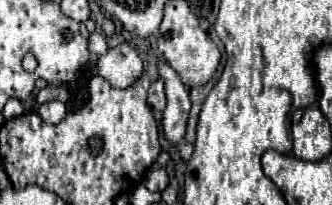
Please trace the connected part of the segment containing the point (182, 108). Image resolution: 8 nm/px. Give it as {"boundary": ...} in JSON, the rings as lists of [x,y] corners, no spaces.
{"boundary":[[[166,61],[158,63],[158,73],[164,79],[164,89],[166,89],[166,97],[168,97],[168,105],[164,109],[164,119],[162,119],[164,135],[170,143],[178,145],[186,133],[186,119],[188,119],[188,111],[190,111],[190,93],[188,93],[188,87],[180,81],[178,73]]]}

